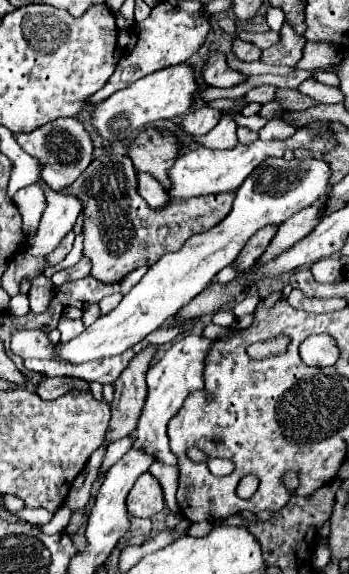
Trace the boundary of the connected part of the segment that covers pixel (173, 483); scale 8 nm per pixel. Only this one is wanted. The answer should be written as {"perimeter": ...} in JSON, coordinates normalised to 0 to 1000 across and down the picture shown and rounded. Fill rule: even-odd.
{"perimeter":[[[444,801],[427,815],[427,822],[456,836],[461,850],[467,850],[467,864],[473,864],[473,882],[507,895],[513,892],[513,878],[501,871],[501,857],[507,857],[507,840],[513,840],[513,815],[507,812],[479,812],[456,801]]]}

